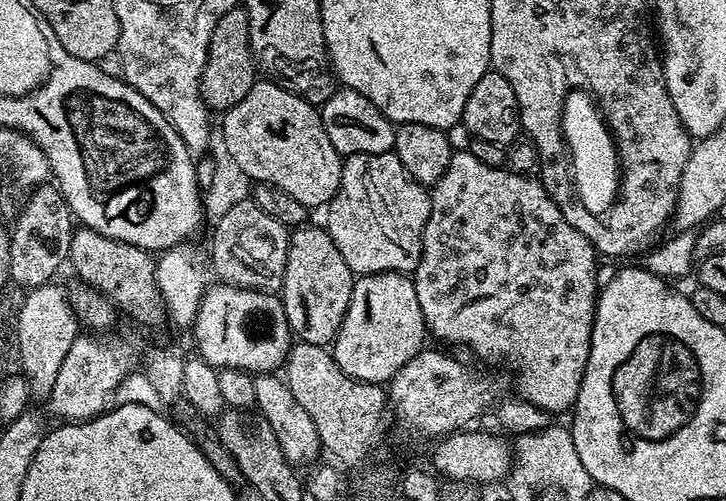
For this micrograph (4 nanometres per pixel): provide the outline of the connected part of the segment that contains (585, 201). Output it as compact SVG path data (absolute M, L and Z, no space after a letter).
M571 89L563 104L563 134L572 160L572 177L580 204L591 213L604 215L619 197L620 170L615 140L607 128L599 107L585 89Z

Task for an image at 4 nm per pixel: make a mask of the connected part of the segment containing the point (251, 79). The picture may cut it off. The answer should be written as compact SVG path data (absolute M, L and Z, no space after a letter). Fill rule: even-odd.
M237 6L218 18L218 26L210 38L206 66L202 70L200 97L213 113L223 114L250 94L250 86L254 86L257 79L258 65L250 46L250 22L244 7Z

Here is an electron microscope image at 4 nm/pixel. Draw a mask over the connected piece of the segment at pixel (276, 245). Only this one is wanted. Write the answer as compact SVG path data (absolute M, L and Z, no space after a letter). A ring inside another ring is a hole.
M250 198L232 206L226 214L215 221L216 229L212 232L212 268L221 281L235 284L238 288L253 288L259 292L279 293L284 284L284 271L288 257L289 229L285 228L278 218L270 218L266 210L262 210Z

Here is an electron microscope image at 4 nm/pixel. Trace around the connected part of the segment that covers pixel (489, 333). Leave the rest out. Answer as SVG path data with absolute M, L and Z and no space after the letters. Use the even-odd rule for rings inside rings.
M471 150L453 151L450 166L446 166L446 174L431 189L432 205L428 221L424 227L422 238L422 254L414 273L418 290L418 306L422 306L424 323L427 331L432 332L440 340L448 344L465 344L480 360L489 360L492 364L509 364L516 368L516 388L519 399L533 403L547 414L554 412L567 413L578 398L578 390L584 381L584 371L590 358L592 345L592 323L596 317L596 247L588 241L562 214L562 210L552 199L552 195L544 189L539 179L528 174L510 172L507 167L495 168L486 166L486 162L478 162Z

